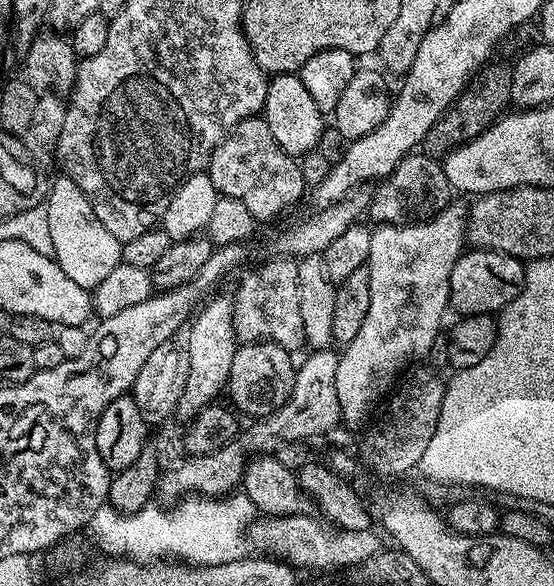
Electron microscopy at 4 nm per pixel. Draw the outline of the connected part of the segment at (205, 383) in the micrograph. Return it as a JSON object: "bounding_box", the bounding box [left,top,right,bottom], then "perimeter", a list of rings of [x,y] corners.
{"bounding_box":[176,294,238,418],"perimeter":[[[226,294],[226,296],[216,296],[212,301],[210,300],[191,317],[186,328],[190,374],[186,378],[182,398],[176,407],[177,413],[181,417],[184,415],[184,418],[195,416],[207,404],[213,403],[219,397],[216,396],[219,392],[221,394],[225,391],[230,374],[230,362],[234,362],[234,354],[238,347],[236,331],[232,325],[232,296]]]}

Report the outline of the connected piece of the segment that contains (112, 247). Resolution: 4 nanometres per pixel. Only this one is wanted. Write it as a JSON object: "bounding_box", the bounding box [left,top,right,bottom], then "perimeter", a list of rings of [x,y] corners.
{"bounding_box":[46,175,122,290],"perimeter":[[[57,175],[52,189],[46,192],[46,218],[50,218],[50,242],[52,256],[66,270],[66,278],[78,282],[78,286],[94,290],[114,270],[114,266],[121,264],[120,249],[122,242],[98,222],[86,194],[68,176]]]}

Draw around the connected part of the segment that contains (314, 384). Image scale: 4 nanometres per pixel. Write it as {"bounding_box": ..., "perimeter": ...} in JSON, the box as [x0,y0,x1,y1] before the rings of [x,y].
{"bounding_box":[158,350,342,502],"perimeter":[[[312,350],[307,353],[304,365],[301,363],[296,369],[296,381],[292,397],[288,399],[278,411],[263,417],[253,436],[241,435],[232,443],[222,446],[205,456],[188,456],[177,468],[163,473],[158,485],[159,495],[165,496],[168,502],[175,501],[185,494],[195,494],[209,498],[219,498],[229,495],[241,487],[244,470],[250,459],[248,451],[259,444],[268,443],[275,446],[286,440],[311,441],[311,436],[327,437],[332,429],[341,423],[342,413],[338,402],[338,374],[339,355],[332,350]]]}

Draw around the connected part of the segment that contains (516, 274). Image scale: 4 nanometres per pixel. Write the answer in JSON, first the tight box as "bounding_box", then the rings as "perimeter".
{"bounding_box":[448,248,526,316],"perimeter":[[[489,248],[465,251],[454,262],[450,270],[450,294],[448,302],[451,311],[466,316],[490,316],[499,314],[524,289],[526,264],[516,256],[495,252]]]}

